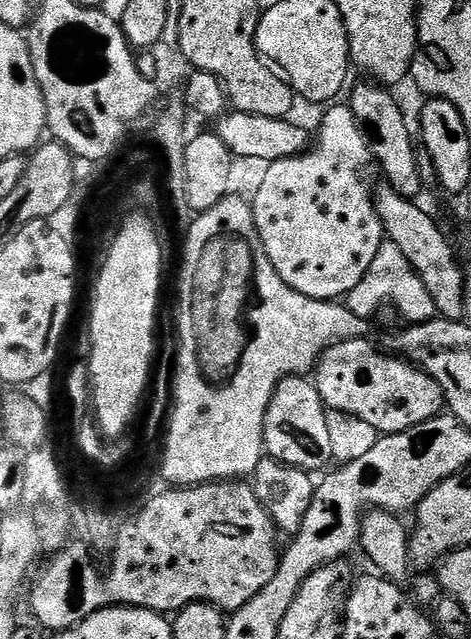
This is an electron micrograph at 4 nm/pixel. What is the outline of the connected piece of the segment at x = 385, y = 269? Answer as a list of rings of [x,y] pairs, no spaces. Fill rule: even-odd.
[[[389,240],[383,241],[364,280],[344,299],[344,304],[349,310],[364,319],[372,317],[371,315],[384,303],[392,304],[406,318],[405,321],[414,324],[431,321],[437,315],[435,302],[428,295],[428,290],[423,286],[418,273],[405,259],[400,248]]]

